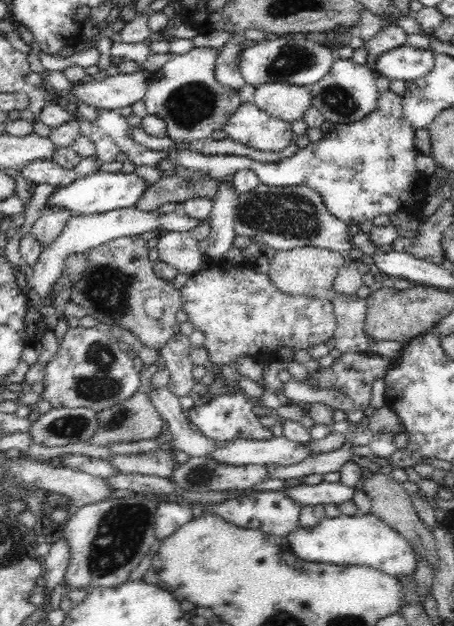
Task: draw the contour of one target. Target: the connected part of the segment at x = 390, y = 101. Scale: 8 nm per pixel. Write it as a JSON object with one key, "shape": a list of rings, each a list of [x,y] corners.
{"shape":[[[390,89],[380,93],[376,108],[367,117],[352,124],[333,124],[322,140],[299,148],[290,158],[275,163],[262,163],[245,156],[202,154],[190,150],[181,150],[177,154],[154,152],[134,143],[130,137],[132,128],[127,118],[119,114],[119,109],[97,111],[95,124],[118,143],[120,150],[136,166],[156,166],[164,157],[170,157],[176,164],[203,174],[212,183],[226,180],[238,170],[253,170],[259,181],[268,186],[304,184],[318,191],[328,210],[348,225],[359,225],[364,220],[398,212],[406,212],[414,217],[422,211],[426,200],[422,173],[416,167],[420,153],[418,142],[415,142],[418,129],[414,129],[405,118],[403,96]]]}

